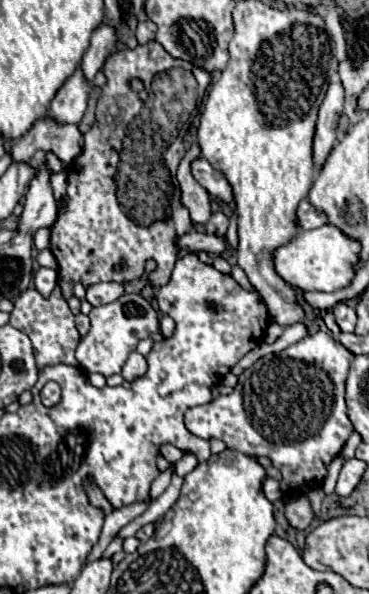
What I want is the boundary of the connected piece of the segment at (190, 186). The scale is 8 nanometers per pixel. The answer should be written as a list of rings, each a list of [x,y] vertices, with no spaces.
[[[192,144],[186,150],[186,156],[182,158],[182,162],[178,166],[176,178],[178,178],[178,184],[182,188],[182,204],[190,210],[192,222],[206,224],[210,214],[212,214],[212,210],[210,210],[210,194],[202,184],[196,182],[196,178],[190,172],[192,162],[198,160],[198,158],[200,158],[200,146]]]

